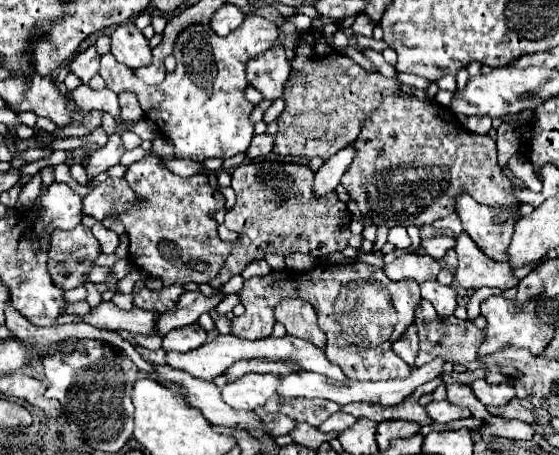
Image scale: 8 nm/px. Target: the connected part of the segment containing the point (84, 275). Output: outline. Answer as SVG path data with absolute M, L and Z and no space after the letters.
M74 227L74 229L52 229L50 231L50 247L48 247L48 273L58 289L76 289L88 283L88 273L96 267L96 259L102 253L98 239L92 235L88 227Z

